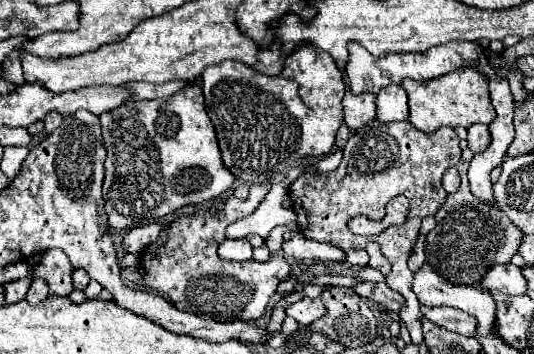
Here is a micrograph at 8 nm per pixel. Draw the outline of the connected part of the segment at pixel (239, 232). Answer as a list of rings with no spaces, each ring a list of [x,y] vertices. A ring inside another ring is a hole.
[[[282,182],[274,184],[270,192],[266,194],[266,198],[260,202],[260,206],[250,216],[240,218],[228,226],[226,238],[244,238],[248,234],[258,234],[260,238],[266,240],[274,226],[294,222],[296,218],[294,210],[282,206],[282,200],[286,198],[286,194],[288,192]]]

